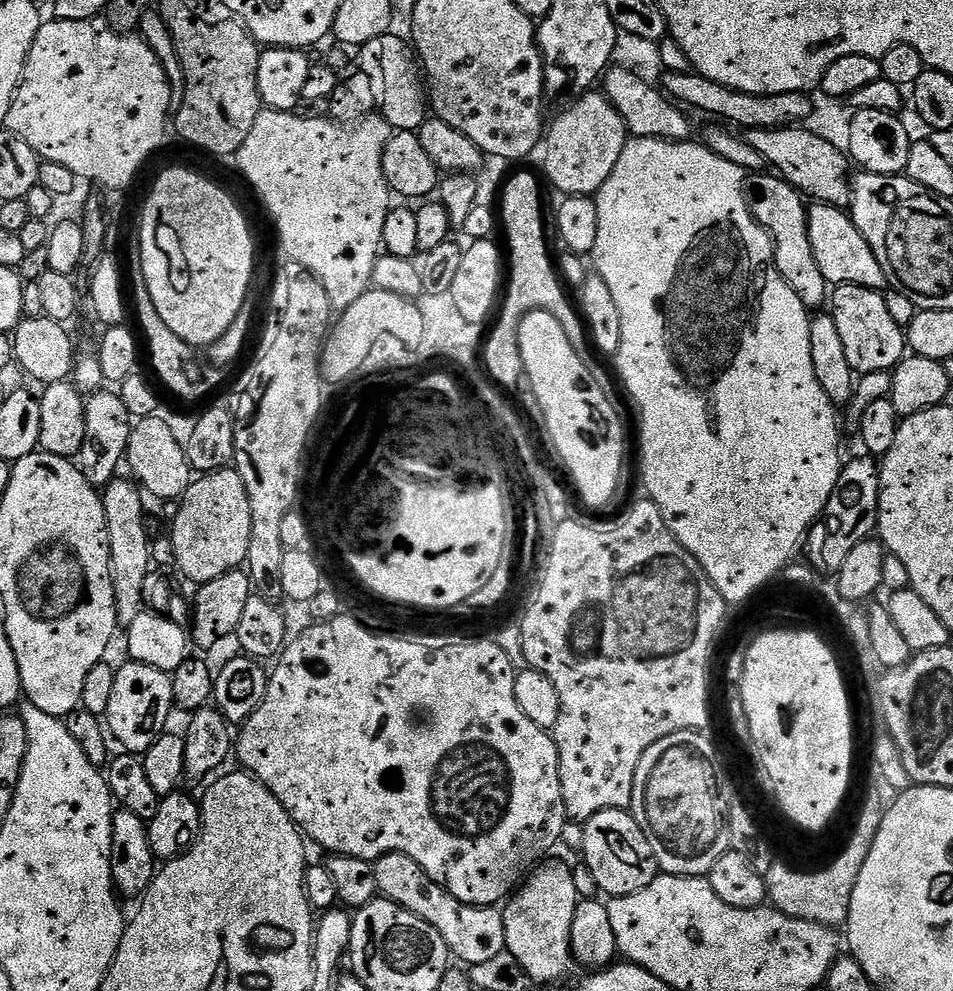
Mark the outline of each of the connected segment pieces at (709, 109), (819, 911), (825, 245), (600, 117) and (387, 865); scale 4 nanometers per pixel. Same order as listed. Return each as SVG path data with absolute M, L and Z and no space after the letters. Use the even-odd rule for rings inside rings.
M691 71L668 72L663 77L662 88L673 101L689 109L697 108L698 111L705 112L708 116L717 116L720 119L717 121L727 122L729 125L737 124L737 126L732 126L737 129L741 128L740 130L796 126L803 122L813 109L813 101L802 92L787 92L777 96L747 96L745 92L730 90L718 82L710 82L710 78L697 76ZM724 120L729 120L729 122Z
M876 798L871 799L851 848L845 852L843 859L836 861L829 872L822 872L819 876L801 876L768 864L763 877L771 907L790 918L821 924L823 928L836 930L839 929L839 924L840 927L847 925L850 914L850 898L854 894L858 874L862 874L862 866L870 854L870 846L874 846L874 838L878 834L878 826L882 826L883 817L880 812L880 803Z
M813 203L808 209L808 229L810 246L814 250L814 258L818 261L818 270L822 270L829 285L857 284L863 288L877 290L889 287L889 273L884 265L878 262L874 250L866 242L866 238L862 238L851 215L843 207L835 204Z
M589 90L576 99L547 129L544 172L564 196L595 197L606 178L610 178L614 166L618 166L618 158L622 158L630 133L603 91Z
M391 852L378 858L374 867L379 895L430 922L430 926L442 934L442 942L446 942L449 953L461 960L461 965L473 966L487 962L506 950L506 922L499 907L474 906L454 898L454 894L438 886L438 882L434 882L434 878L430 878L430 874L426 874L418 862L414 862L414 858L406 858L406 854L401 852Z

